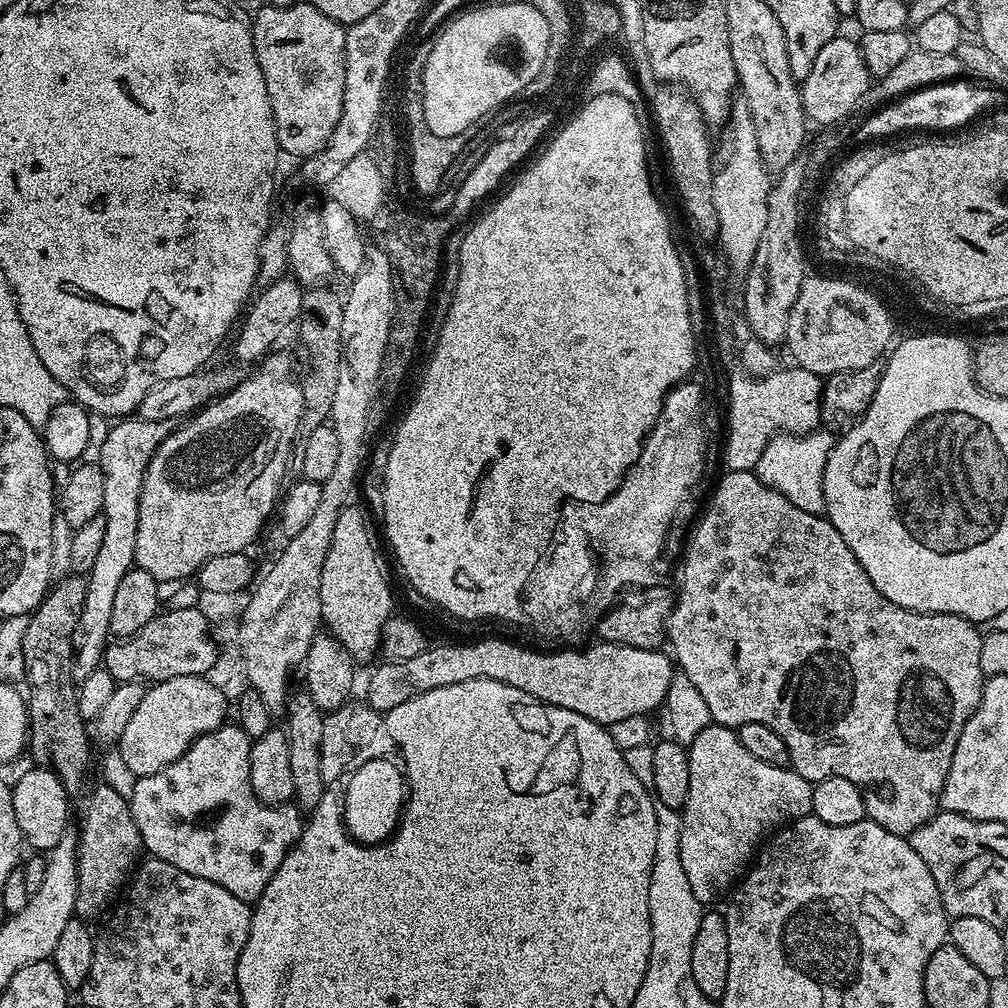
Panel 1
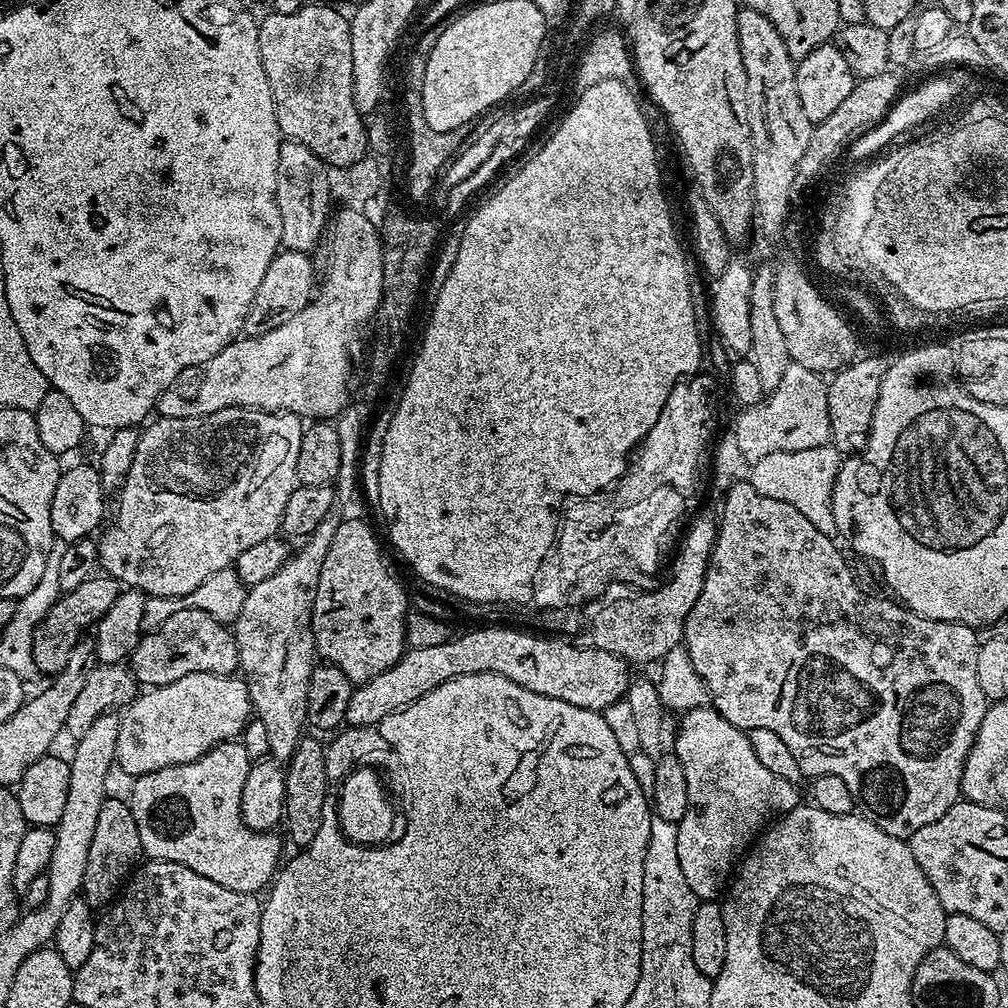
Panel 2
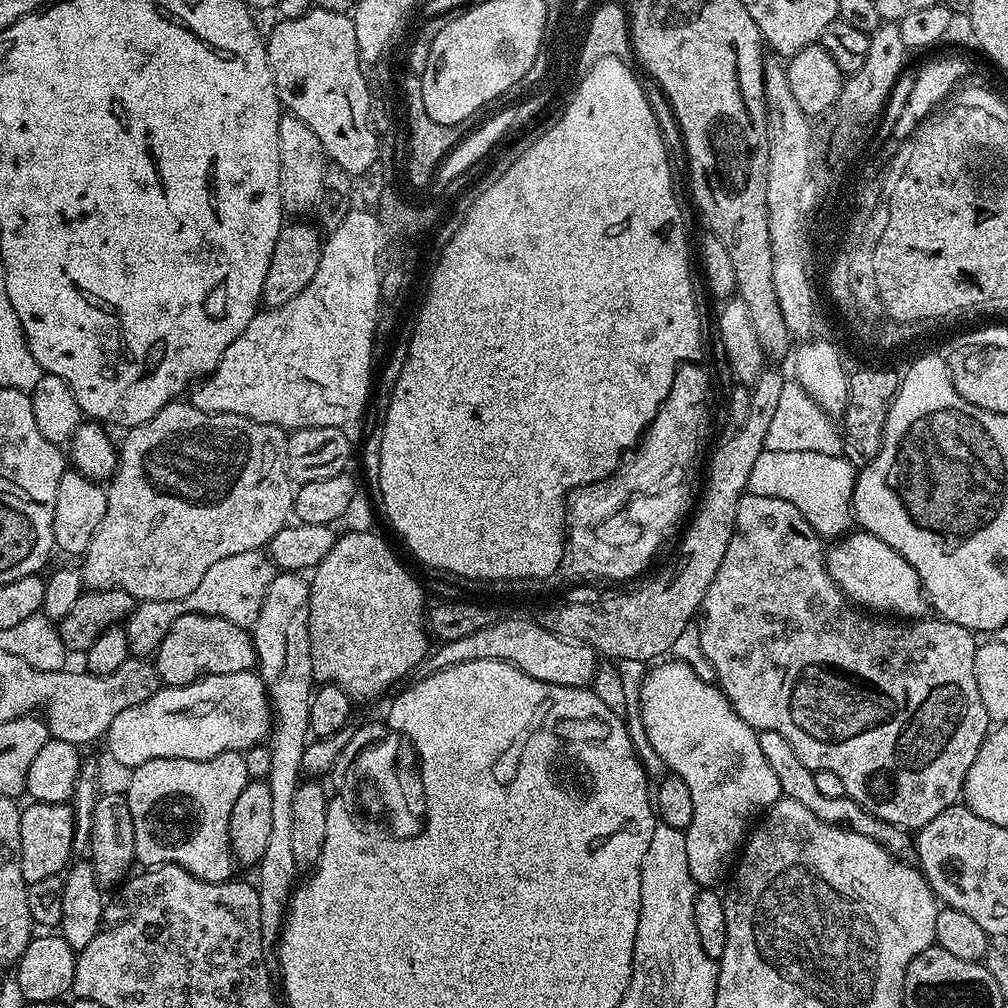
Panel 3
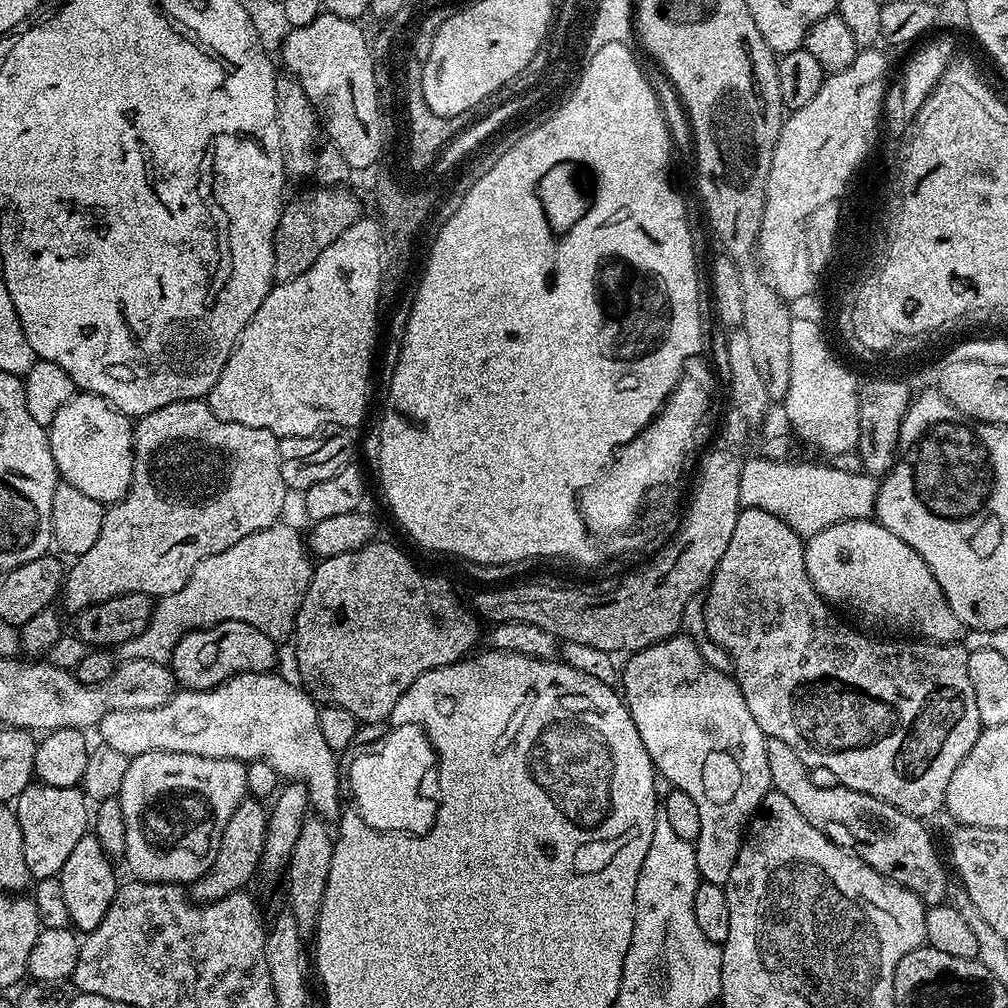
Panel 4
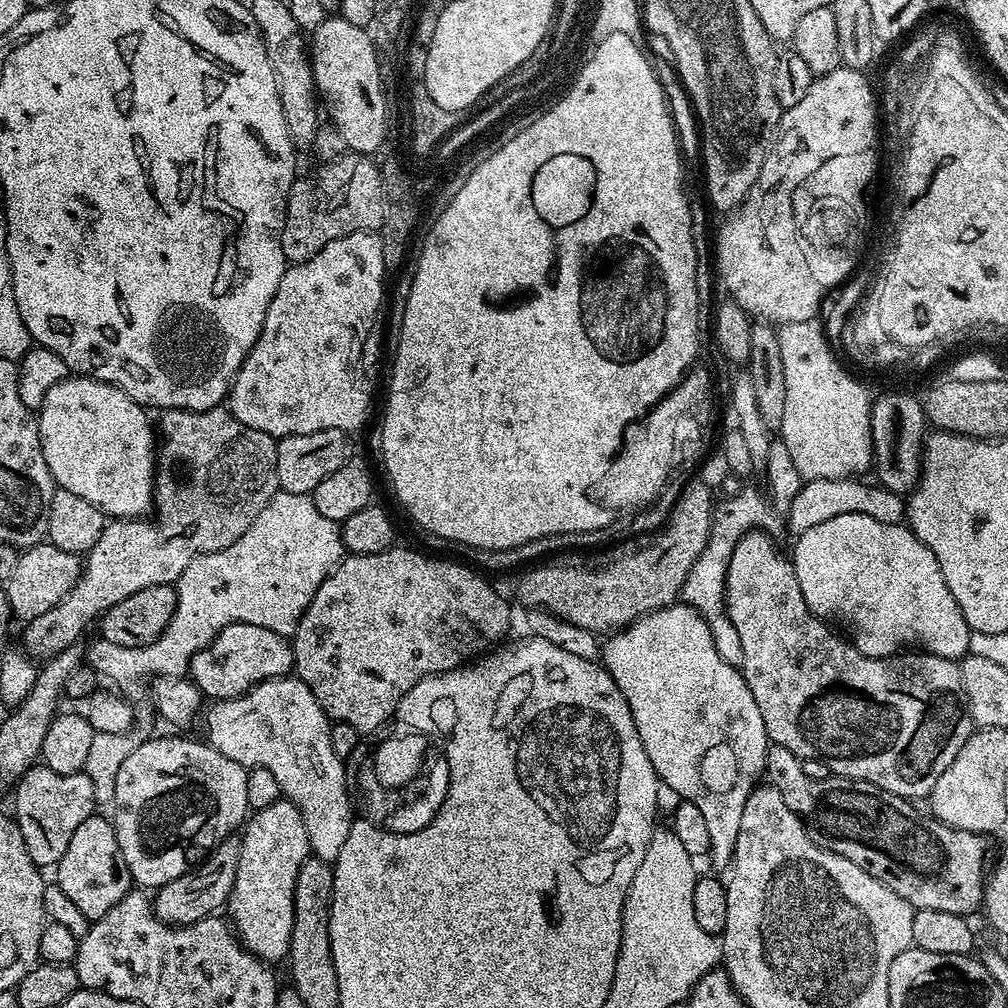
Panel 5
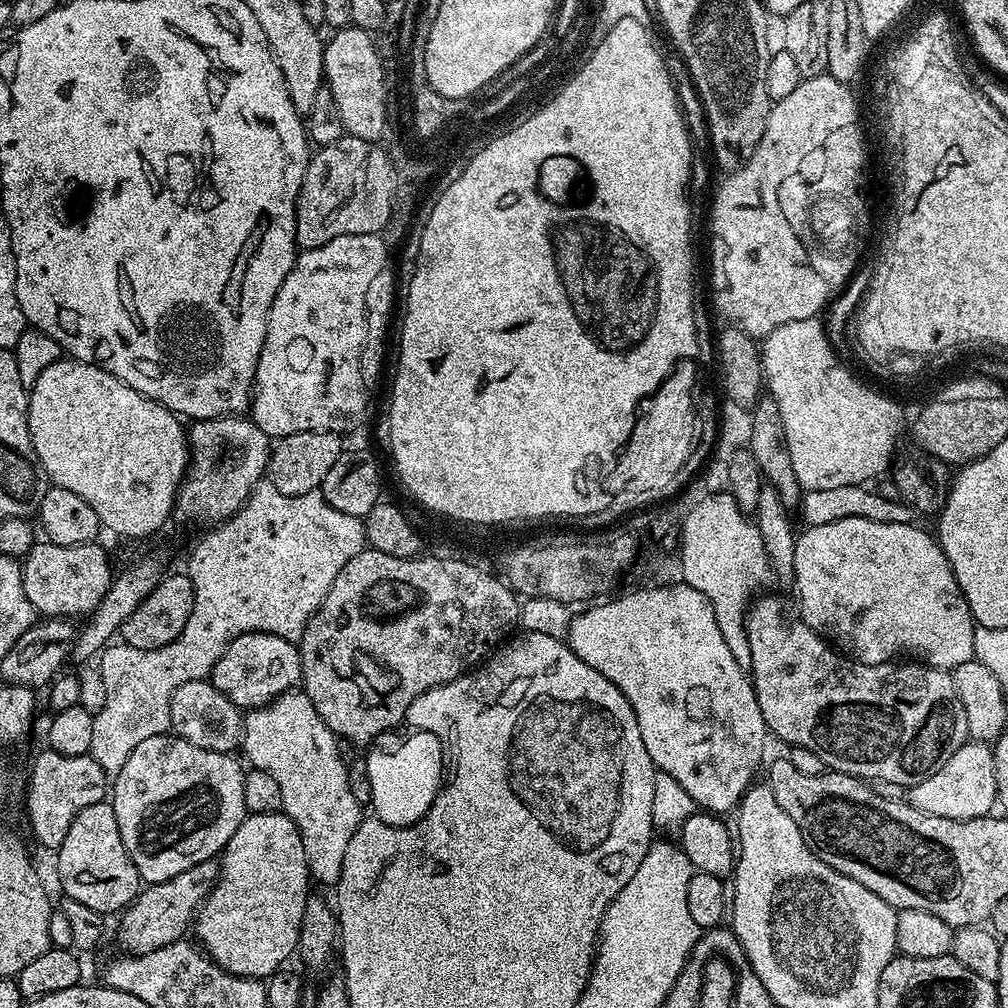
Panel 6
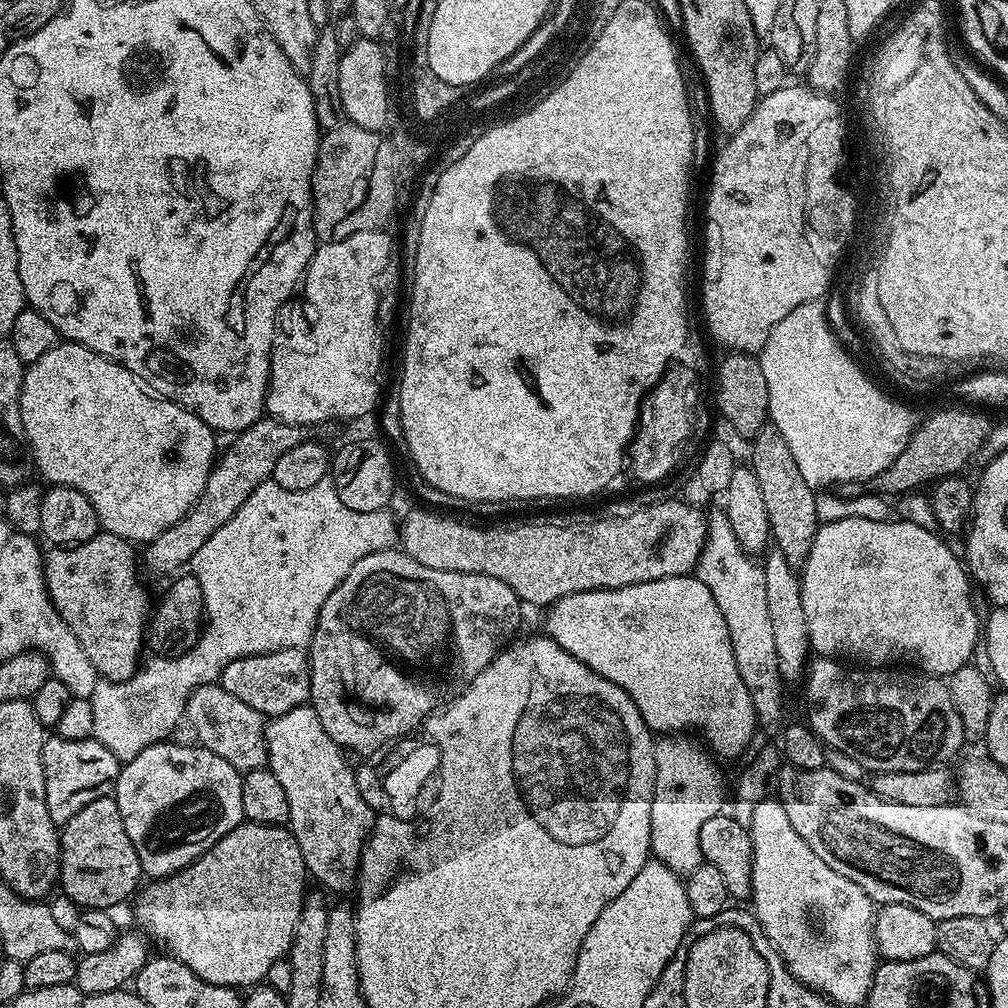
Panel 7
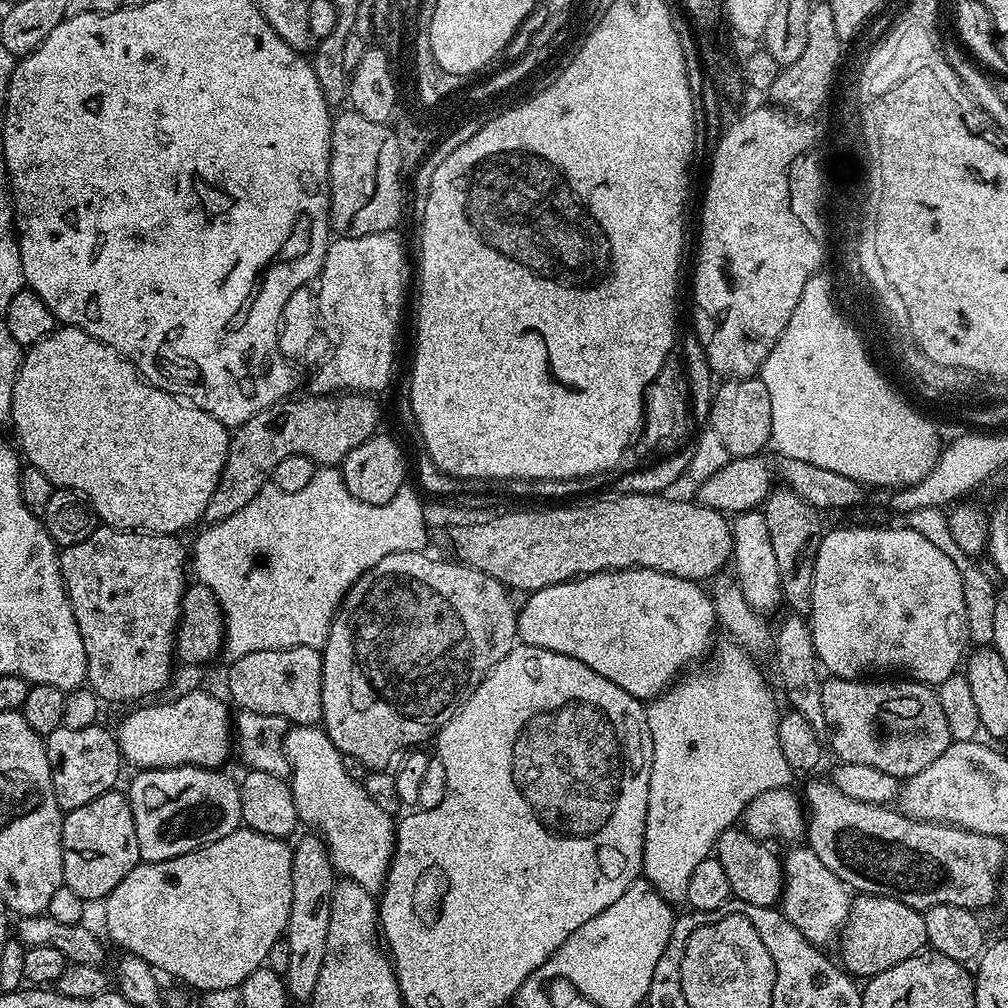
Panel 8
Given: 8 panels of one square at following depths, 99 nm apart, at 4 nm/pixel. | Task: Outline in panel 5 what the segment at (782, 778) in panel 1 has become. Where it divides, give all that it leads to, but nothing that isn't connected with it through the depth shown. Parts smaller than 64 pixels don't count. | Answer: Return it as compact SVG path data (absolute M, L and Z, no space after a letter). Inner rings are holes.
M683 602L646 614L627 628L611 633L605 640L602 644L603 667L608 669L610 678L614 678L618 690L622 690L622 698L626 698L630 706L634 726L638 726L642 746L660 783L670 786L681 800L688 800L702 810L710 833L707 859L712 860L714 867L727 869L738 842L738 826L742 826L746 798L750 798L765 775L770 743L766 726L762 726L762 713L754 703L750 686L746 686L743 672L719 654L699 610Z

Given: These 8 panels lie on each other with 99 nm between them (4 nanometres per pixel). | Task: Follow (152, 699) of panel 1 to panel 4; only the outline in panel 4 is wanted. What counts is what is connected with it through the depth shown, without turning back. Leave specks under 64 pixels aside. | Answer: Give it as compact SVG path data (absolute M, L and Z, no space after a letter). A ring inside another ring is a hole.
M275 671L243 672L205 692L177 691L162 706L154 706L154 710L114 710L106 714L98 726L99 743L110 746L110 750L118 750L118 754L126 754L129 758L147 752L181 752L245 762L265 760L270 762L270 766L274 766L281 778L306 786L311 811L317 817L328 822L335 821L342 811L342 772L341 769L340 772L336 769L337 753L332 752L322 738L322 730L318 726L320 708L299 683L291 684L276 675Z

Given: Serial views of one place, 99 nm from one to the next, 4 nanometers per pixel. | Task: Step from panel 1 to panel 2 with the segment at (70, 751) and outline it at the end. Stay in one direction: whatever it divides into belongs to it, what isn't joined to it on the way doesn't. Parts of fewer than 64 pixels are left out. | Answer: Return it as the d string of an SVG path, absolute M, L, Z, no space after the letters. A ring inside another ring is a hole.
M97 574L82 582L82 586L77 586L74 590L65 592L56 599L54 606L42 618L42 622L34 630L34 662L41 673L55 674L62 671L66 662L70 658L70 650L80 640L85 639L84 632L91 629L114 606L118 594L122 590L119 580L107 574Z

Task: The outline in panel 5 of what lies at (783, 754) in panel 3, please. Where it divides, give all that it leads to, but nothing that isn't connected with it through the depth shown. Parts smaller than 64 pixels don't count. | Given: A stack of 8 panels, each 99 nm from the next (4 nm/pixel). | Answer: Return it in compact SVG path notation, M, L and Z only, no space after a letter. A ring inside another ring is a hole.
M769 743L764 770L767 783L782 794L782 802L794 810L814 843L834 854L842 854L842 858L850 858L850 862L854 862L854 866L862 866L870 878L878 878L878 882L894 890L898 898L906 898L913 909L946 910L946 914L967 917L968 912L975 908L977 911L983 905L986 883L984 859L988 856L988 844L981 833L951 828L931 815L923 816L913 801L890 794L870 782L848 780L835 774L826 778L810 778L802 770L800 757L786 750L786 746Z

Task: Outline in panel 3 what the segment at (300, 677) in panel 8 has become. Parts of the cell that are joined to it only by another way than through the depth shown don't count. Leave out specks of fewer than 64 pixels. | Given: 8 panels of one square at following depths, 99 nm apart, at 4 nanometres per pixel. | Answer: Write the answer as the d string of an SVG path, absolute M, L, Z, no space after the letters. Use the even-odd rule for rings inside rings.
M200 612L182 614L166 630L166 638L154 653L156 675L165 685L181 688L193 684L201 676L238 674L250 672L257 667L252 634L247 628L240 628L234 622L217 616L203 616Z

